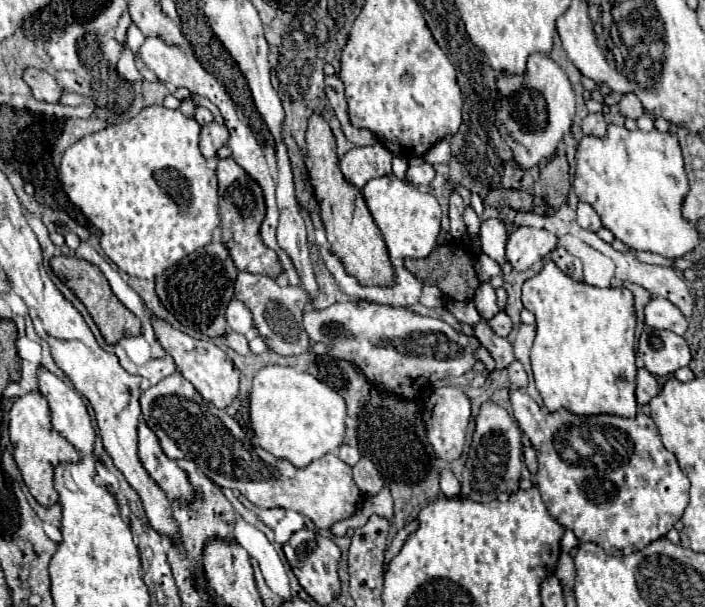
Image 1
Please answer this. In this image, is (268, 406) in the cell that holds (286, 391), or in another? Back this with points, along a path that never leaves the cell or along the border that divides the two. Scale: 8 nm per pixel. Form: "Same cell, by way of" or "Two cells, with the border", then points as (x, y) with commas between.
Same cell, by way of (277, 398)

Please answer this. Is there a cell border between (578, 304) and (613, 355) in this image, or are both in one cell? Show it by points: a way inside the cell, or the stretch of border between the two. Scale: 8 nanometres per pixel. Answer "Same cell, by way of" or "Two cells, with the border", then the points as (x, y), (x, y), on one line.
Same cell, by way of (605, 348)

